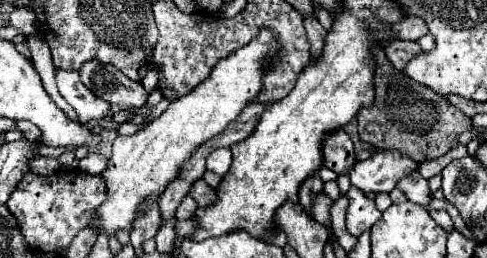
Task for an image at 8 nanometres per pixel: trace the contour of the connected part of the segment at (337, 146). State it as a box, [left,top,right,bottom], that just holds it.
[322,130,356,176]

